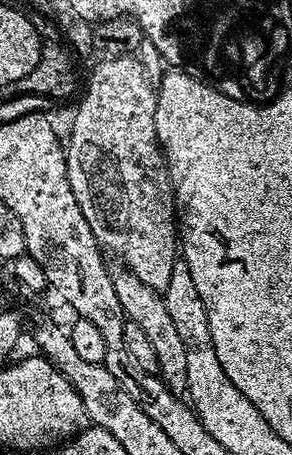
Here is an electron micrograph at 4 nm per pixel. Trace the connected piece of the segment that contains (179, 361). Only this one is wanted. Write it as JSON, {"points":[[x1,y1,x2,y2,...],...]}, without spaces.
{"points":[[117,266,117,269,114,267,111,275,115,295,119,298,119,306,123,306,126,320,135,322,135,326,140,326,143,329,143,335,155,349,155,358,159,358,161,367,159,373,161,379,173,392,184,393,187,389,187,358,191,350,183,342,183,338,179,338,179,333,167,314,164,295,154,291,145,282,139,282,139,278,135,278,133,272,124,266]]}

